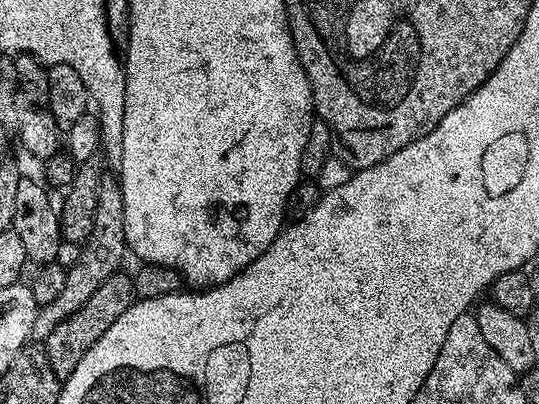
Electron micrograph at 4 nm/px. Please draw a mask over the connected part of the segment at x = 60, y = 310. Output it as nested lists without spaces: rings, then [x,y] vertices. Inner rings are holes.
[[[108,176],[103,179],[98,192],[97,211],[94,214],[93,231],[83,243],[80,259],[67,267],[65,287],[48,304],[37,309],[32,338],[43,342],[50,332],[74,312],[78,311],[94,294],[95,289],[114,273],[121,269],[120,261],[126,255],[126,232],[124,231],[124,194],[120,191],[119,181]]]

